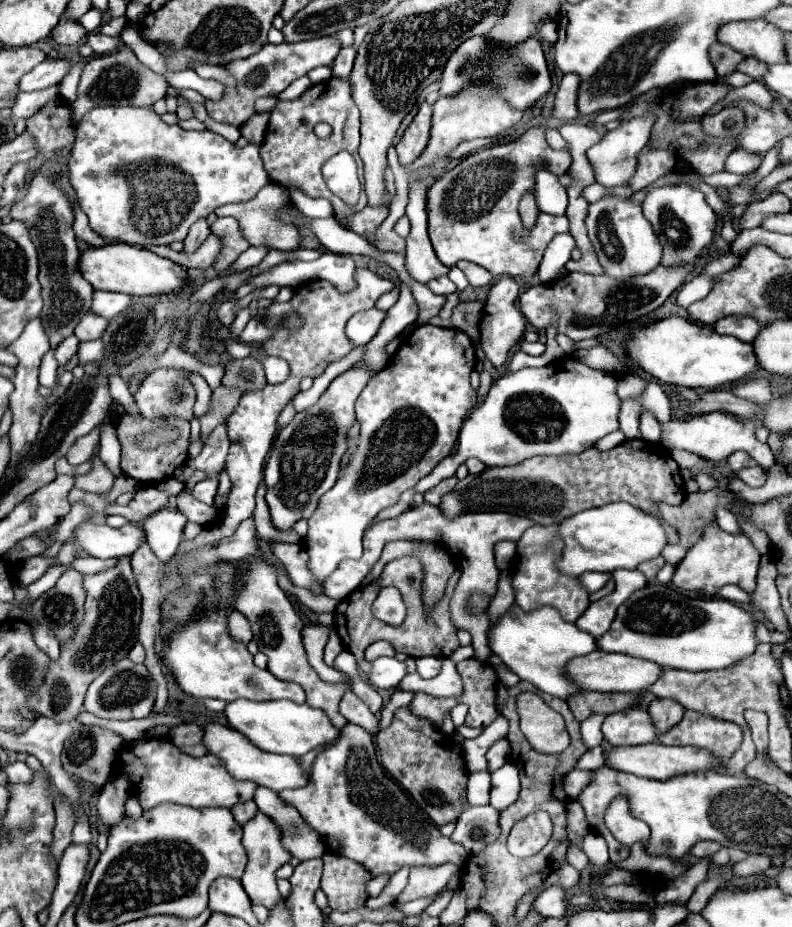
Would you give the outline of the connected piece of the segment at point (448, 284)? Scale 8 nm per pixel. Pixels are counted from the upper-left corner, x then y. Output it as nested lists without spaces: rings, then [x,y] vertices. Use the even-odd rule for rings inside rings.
[[[441,276],[441,278],[431,280],[427,286],[429,286],[435,294],[443,294],[443,296],[447,296],[447,294],[451,294],[451,292],[457,292],[457,286],[455,286],[447,276]]]

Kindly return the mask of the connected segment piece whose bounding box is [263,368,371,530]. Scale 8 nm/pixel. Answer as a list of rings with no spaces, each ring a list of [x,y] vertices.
[[[349,368],[329,384],[315,406],[295,414],[291,424],[279,430],[263,470],[267,484],[265,500],[277,530],[291,530],[297,520],[307,520],[315,512],[319,498],[333,488],[347,450],[347,430],[355,422],[355,400],[369,378],[365,368]]]

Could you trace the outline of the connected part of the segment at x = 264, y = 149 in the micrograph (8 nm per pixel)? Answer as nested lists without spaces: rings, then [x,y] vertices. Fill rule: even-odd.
[[[331,76],[325,82],[313,84],[309,90],[305,90],[295,100],[279,100],[277,106],[271,112],[267,136],[261,146],[261,158],[265,162],[265,170],[273,178],[273,182],[283,186],[299,186],[305,194],[313,198],[327,198],[333,204],[333,212],[339,224],[347,226],[347,218],[357,214],[361,208],[368,204],[367,195],[364,191],[363,162],[357,154],[359,148],[359,110],[351,98],[351,86],[349,78],[335,78]],[[317,122],[329,122],[333,132],[329,138],[315,136],[313,128]],[[339,150],[347,150],[355,156],[358,166],[358,175],[362,190],[359,202],[355,206],[343,204],[331,190],[327,190],[327,184],[321,176],[321,166]]]

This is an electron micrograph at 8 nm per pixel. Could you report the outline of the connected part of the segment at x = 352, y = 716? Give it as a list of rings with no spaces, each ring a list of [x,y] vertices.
[[[347,690],[339,702],[339,712],[347,718],[347,722],[353,722],[353,724],[359,724],[363,726],[367,732],[375,732],[377,728],[377,718],[373,716],[373,712],[367,708],[367,704],[357,698],[351,690]]]

